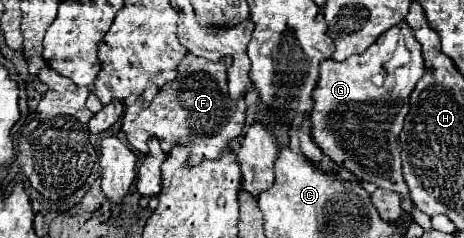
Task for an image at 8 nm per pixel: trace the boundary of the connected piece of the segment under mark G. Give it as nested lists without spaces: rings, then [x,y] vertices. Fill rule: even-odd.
[[[401,22],[381,34],[363,54],[349,56],[343,62],[330,58],[323,60],[313,90],[313,110],[309,114],[313,126],[311,138],[321,152],[339,168],[359,176],[359,180],[399,192],[403,198],[401,208],[407,214],[411,214],[411,200],[401,176],[399,132],[409,112],[409,94],[423,72],[421,46],[411,28]]]

